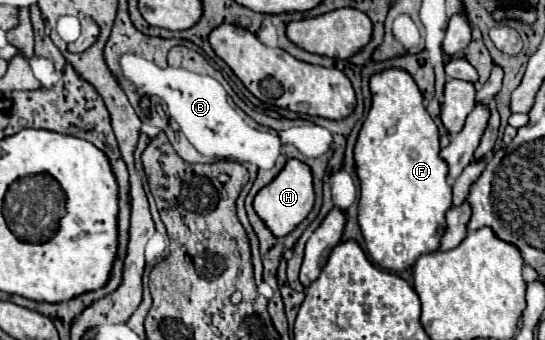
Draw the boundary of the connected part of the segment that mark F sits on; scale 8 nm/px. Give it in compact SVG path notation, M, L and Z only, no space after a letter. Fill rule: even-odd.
M387 68L383 72L377 72L377 74L371 74L369 78L369 88L371 88L371 108L369 108L369 114L363 122L363 128L359 132L359 138L357 138L357 144L355 144L355 164L357 164L357 176L359 176L359 226L361 226L361 232L363 232L363 238L365 238L365 246L369 250L369 256L383 268L389 268L393 272L401 272L405 268L411 268L417 260L417 256L421 254L427 254L427 252L435 252L437 246L439 246L439 238L445 230L445 212L451 208L451 186L447 184L447 164L439 158L439 132L437 132L437 126L435 122L431 120L431 116L427 114L425 106L423 106L423 94L419 90L419 86L415 84L413 76L407 72L407 70L397 70L397 68ZM397 244L403 244L403 252L397 254L395 252L395 246Z

